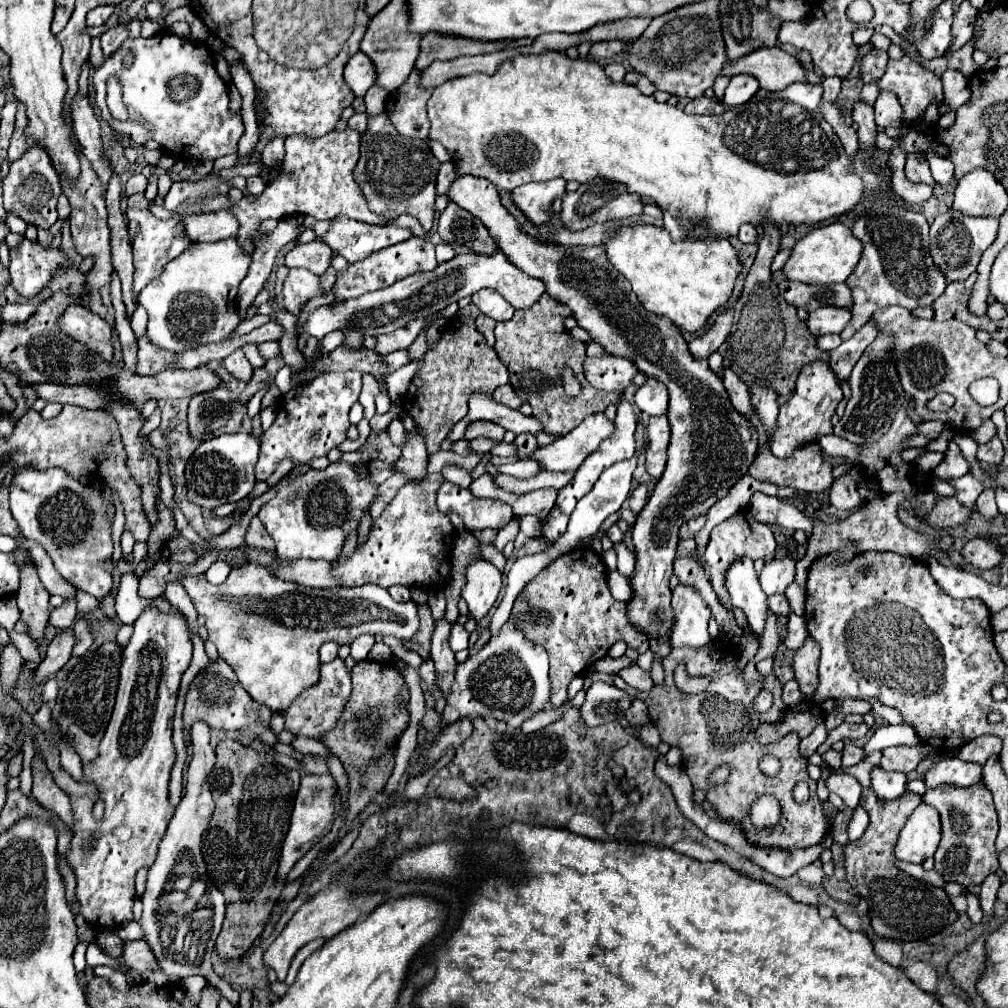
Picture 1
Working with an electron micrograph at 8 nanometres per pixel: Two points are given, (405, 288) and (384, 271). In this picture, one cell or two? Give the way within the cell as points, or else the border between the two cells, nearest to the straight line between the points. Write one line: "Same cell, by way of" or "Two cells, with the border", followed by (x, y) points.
Two cells, with the border (336, 302), (361, 297), (366, 293), (385, 289), (396, 283), (396, 281), (404, 279), (404, 277), (414, 275), (414, 273), (433, 271), (439, 264)

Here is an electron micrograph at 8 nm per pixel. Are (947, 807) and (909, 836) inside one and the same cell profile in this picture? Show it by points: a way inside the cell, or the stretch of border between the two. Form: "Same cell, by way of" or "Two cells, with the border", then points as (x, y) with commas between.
Two cells, with the border (923, 803), (927, 803), (927, 805), (933, 805), (936, 808), (936, 811), (939, 813), (941, 819), (941, 840), (933, 858)

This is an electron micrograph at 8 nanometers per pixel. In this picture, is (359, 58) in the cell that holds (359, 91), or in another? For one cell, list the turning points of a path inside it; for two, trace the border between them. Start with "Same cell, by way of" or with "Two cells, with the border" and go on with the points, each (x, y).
Same cell, by way of (355, 66)

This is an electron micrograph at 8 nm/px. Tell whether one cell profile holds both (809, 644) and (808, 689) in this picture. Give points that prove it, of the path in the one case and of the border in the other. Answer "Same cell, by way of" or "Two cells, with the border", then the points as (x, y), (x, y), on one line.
Same cell, by way of (804, 687)

